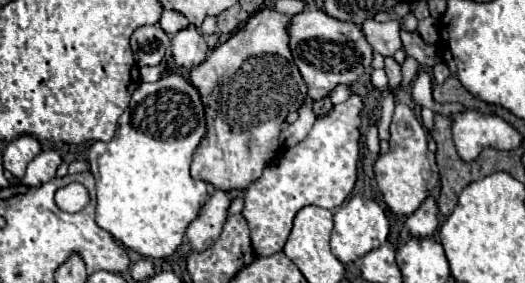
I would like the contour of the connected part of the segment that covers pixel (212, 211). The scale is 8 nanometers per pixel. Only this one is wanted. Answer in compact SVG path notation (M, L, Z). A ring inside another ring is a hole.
M214 192L214 196L204 204L200 216L190 222L186 228L186 238L190 242L192 252L202 252L218 240L222 232L222 224L226 222L226 212L230 206L228 192ZM224 220L224 222L222 222Z

